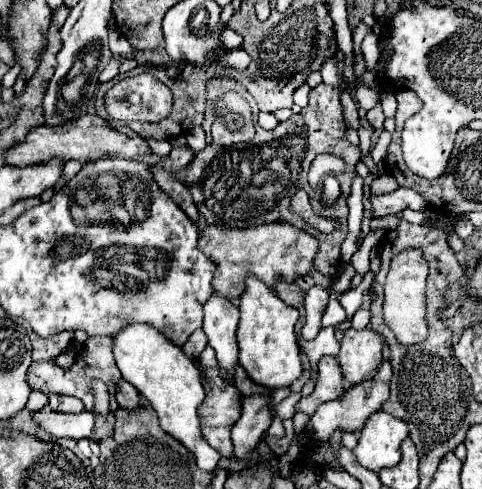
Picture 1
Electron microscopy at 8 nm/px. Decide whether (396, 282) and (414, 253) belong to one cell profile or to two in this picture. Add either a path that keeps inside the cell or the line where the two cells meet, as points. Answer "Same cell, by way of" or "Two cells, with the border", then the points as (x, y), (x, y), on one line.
Same cell, by way of (405, 268)

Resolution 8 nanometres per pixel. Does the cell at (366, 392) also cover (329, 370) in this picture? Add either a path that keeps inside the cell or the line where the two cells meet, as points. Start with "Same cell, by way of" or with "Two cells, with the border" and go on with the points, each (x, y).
Two cells, with the border (311, 417), (316, 413), (316, 410), (322, 404), (325, 404), (329, 401), (339, 400), (344, 395), (346, 386)

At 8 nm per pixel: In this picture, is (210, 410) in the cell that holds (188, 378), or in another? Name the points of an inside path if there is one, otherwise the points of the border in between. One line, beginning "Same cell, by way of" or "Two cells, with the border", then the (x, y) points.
Two cells, with the border (195, 361), (201, 374), (205, 392), (203, 404), (198, 408), (200, 428), (208, 444), (215, 448), (221, 457)

